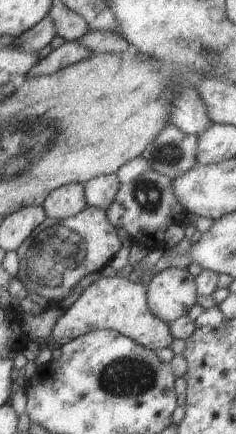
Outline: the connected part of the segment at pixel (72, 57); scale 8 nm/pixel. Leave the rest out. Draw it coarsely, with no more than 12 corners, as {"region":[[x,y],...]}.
{"region":[[64,42],[26,73],[26,79],[56,73],[89,58],[93,51]]}

